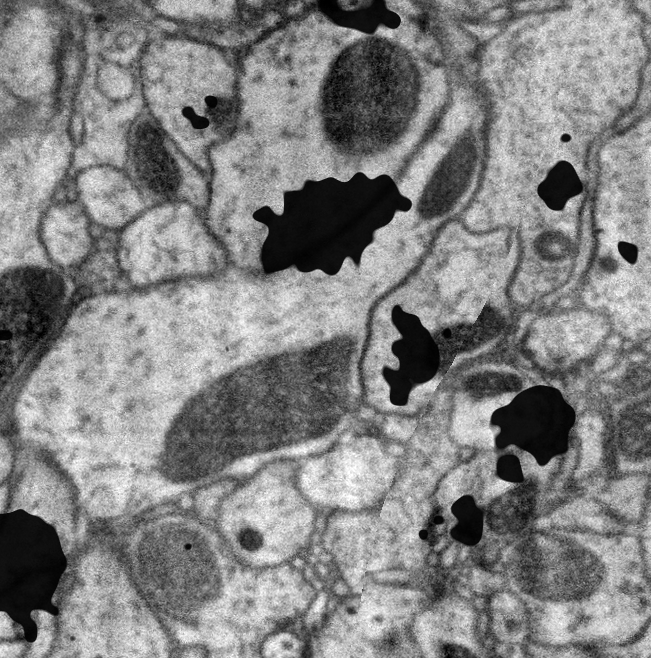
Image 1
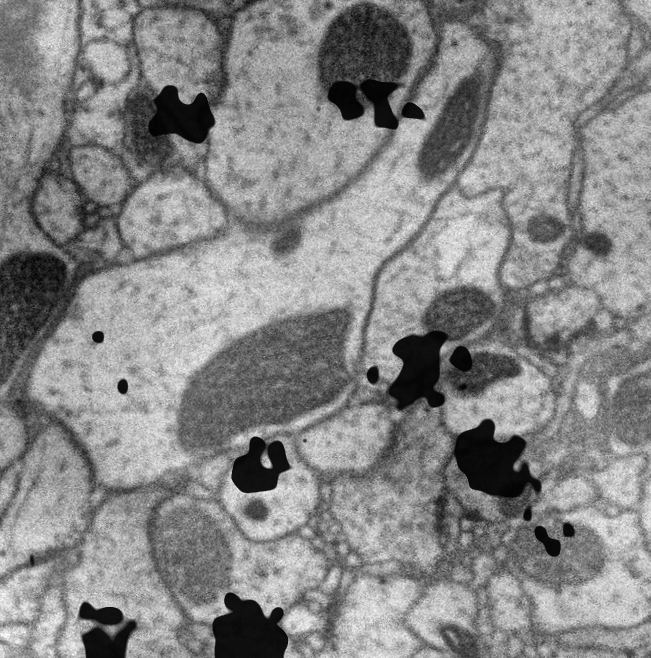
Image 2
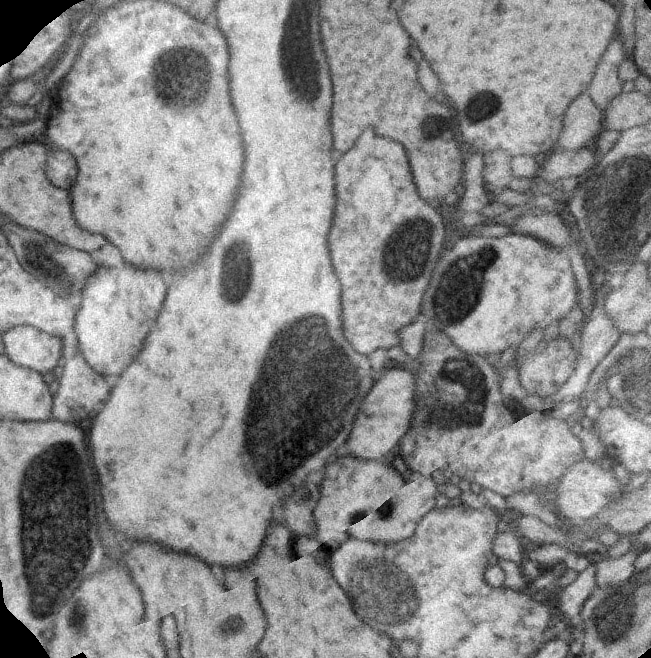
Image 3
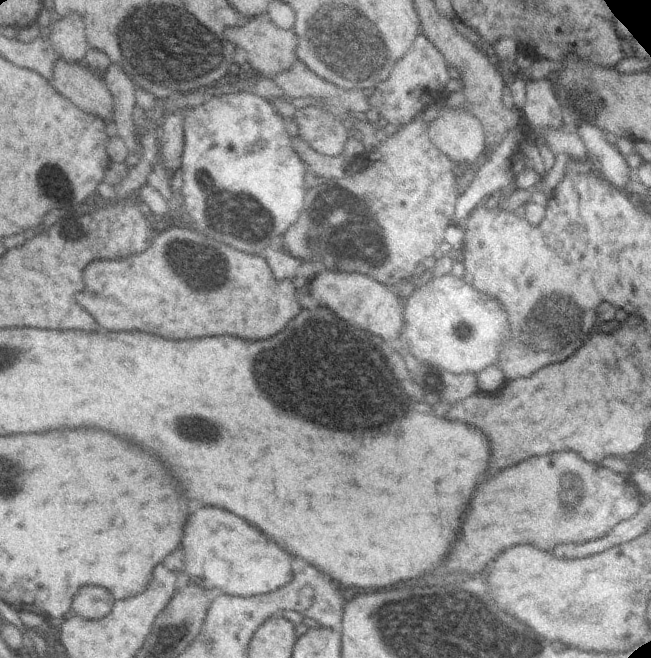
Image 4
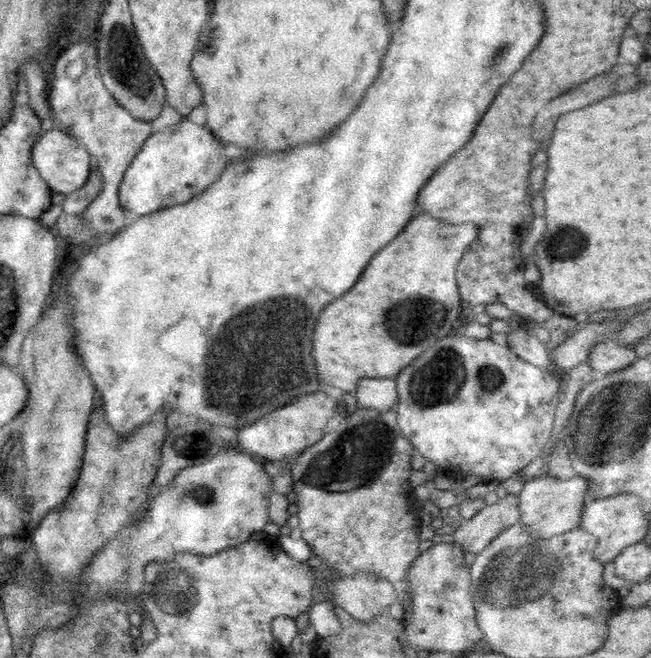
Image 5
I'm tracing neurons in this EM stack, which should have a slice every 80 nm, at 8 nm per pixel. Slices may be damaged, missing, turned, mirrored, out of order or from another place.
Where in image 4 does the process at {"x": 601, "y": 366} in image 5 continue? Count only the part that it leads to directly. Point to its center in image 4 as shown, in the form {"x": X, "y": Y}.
{"x": 122, "y": 90}

